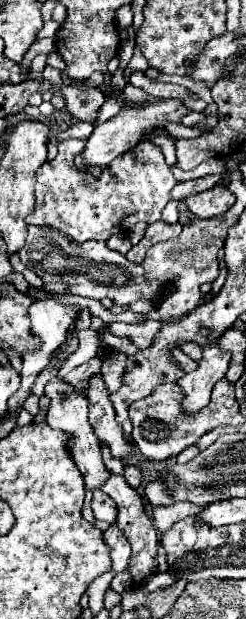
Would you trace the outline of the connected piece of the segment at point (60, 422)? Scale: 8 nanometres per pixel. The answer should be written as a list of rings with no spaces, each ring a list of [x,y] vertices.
[[[50,380],[46,386],[46,394],[50,396],[50,410],[48,410],[46,422],[52,428],[58,428],[58,430],[72,434],[72,458],[84,476],[86,488],[90,488],[90,490],[102,488],[102,484],[110,478],[110,472],[104,466],[104,460],[100,454],[100,442],[96,442],[96,436],[92,434],[92,426],[88,422],[88,400],[86,400],[86,396],[72,392],[72,388],[62,380]]]

